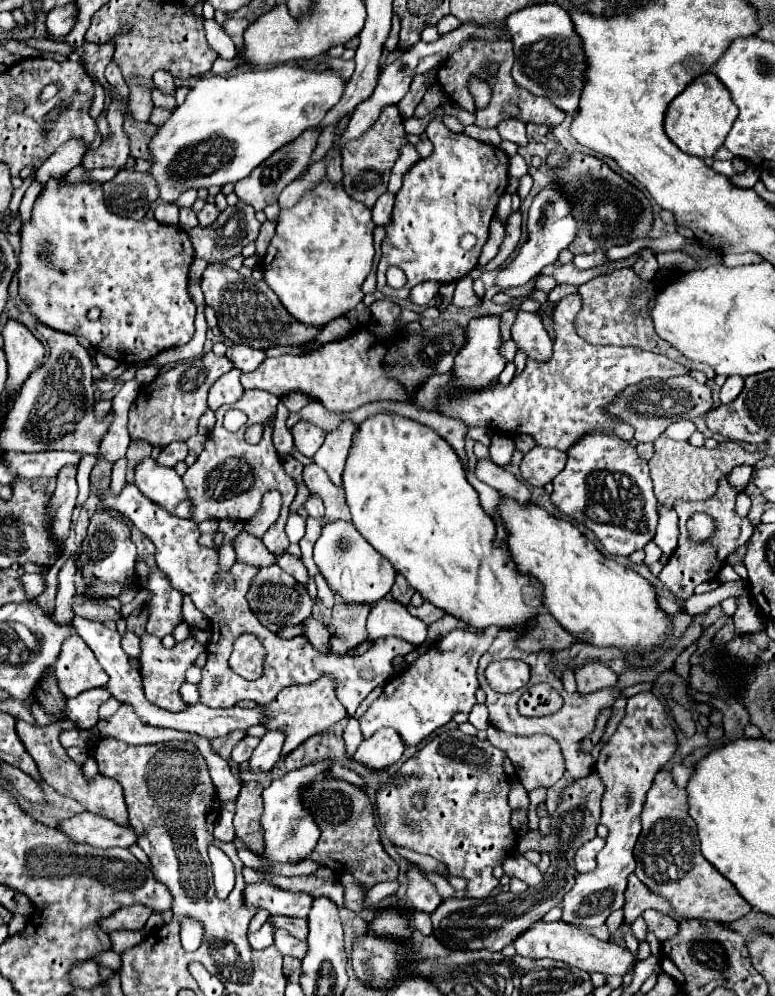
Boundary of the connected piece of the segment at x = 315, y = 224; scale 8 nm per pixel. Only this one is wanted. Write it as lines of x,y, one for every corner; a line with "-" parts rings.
322,178
296,206
280,212
276,234
262,258
264,282
296,320
328,324
364,298
360,286
372,270
374,228
370,208
352,200
342,184

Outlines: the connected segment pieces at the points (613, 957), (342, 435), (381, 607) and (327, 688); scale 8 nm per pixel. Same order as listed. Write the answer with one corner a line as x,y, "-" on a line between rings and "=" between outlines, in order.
538,920
530,930
526,930
524,934
520,934
514,940
514,948
516,948
516,954
526,956
526,958
536,958
536,960
538,958
552,958
552,960
572,964
584,972
600,972
604,976
612,976
612,974
626,976
626,974
634,972
632,970
634,956
626,948
622,948
614,942
602,942
602,940
594,938
592,934
588,934
586,930
576,928
572,924
564,924
562,920
556,920
556,922
=
346,420
336,430
326,434
324,444
312,458
320,468
324,468
328,472
330,480
336,486
342,486
342,470
344,470
344,462
348,458
348,448
352,446
354,432
356,432
354,424
350,420
=
378,600
368,614
368,640
382,636
398,636
414,644
426,640
426,624
416,620
402,604
394,600
=
324,676
308,686
288,686
284,688
276,700
272,700
272,704
264,706
264,716
268,716
268,720
264,720
262,726
266,726
266,730
280,730
284,732
286,740
282,746
282,756
286,758
292,750
296,750
306,738
320,734
324,730
328,730
330,726
334,726
336,722
340,722
342,718
346,718
346,708
338,702
336,698
336,690
334,690
334,680

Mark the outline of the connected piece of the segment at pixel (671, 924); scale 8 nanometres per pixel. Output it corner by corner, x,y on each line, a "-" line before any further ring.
646,910
642,916
644,916
644,920
646,920
648,930
654,932
660,942
670,940
672,936
676,936
676,932
678,932
678,922
672,920
670,916
664,916
664,914
656,912
656,910

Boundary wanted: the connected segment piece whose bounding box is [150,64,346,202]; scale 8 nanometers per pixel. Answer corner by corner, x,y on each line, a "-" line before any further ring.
288,64
200,78
184,104
150,140
150,174
160,188
160,198
176,202
188,188
224,186
246,178
278,148
296,140
300,132
318,126
326,112
338,104
344,88
346,80
336,70
314,72

